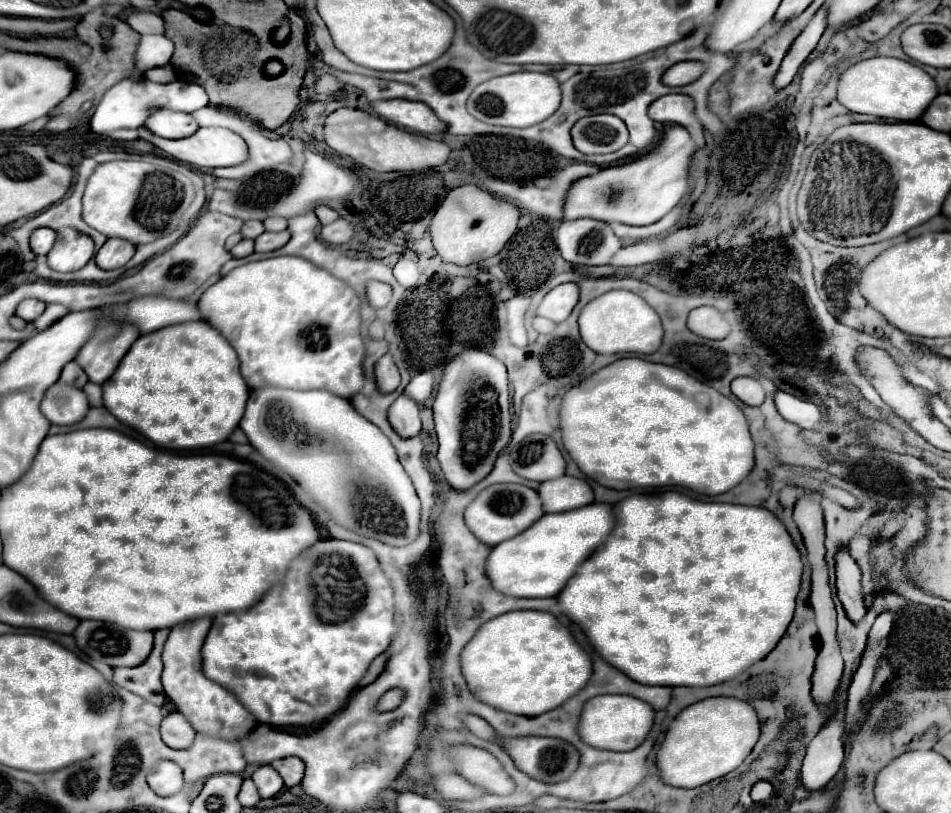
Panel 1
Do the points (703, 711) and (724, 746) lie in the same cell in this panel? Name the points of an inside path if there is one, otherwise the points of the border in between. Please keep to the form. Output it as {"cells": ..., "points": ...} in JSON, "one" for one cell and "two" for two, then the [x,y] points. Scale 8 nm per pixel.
{"cells":"one","points":[[719,727]]}

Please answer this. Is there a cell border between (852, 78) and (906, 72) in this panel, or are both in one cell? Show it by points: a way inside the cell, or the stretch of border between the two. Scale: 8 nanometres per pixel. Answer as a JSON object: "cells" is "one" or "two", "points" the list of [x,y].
{"cells":"one","points":[[878,72]]}

